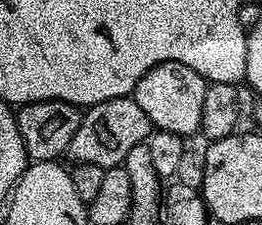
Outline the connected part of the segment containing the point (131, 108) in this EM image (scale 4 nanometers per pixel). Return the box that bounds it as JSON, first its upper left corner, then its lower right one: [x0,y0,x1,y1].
[66,96,152,170]

